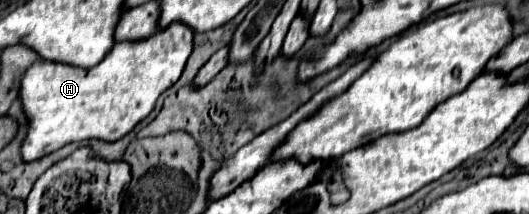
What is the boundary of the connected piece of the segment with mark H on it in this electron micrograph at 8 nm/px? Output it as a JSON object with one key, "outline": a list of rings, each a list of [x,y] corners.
{"outline":[[[175,21],[147,39],[117,43],[99,65],[87,71],[83,67],[53,61],[33,63],[21,81],[19,91],[23,109],[29,117],[29,133],[21,153],[25,159],[33,161],[73,141],[85,141],[93,137],[117,141],[125,137],[153,111],[159,95],[181,77],[191,51],[193,29]]]}

